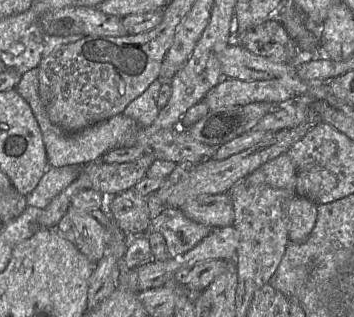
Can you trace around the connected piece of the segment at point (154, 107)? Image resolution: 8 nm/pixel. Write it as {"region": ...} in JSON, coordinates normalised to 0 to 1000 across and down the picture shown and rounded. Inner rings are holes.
{"region":[[[441,249],[395,303],[364,325],[347,356],[401,401],[427,397],[449,356],[446,303],[452,278],[455,259]]]}

